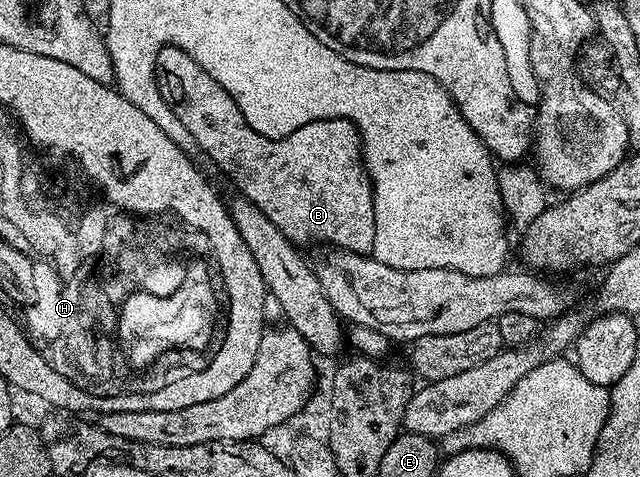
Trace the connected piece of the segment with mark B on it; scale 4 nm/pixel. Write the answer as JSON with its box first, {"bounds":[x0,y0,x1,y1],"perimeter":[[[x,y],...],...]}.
{"bounds":[156,46,376,255],"perimeter":[[[164,46],[158,52],[156,57],[156,83],[158,84],[158,92],[162,92],[162,100],[166,100],[166,104],[170,104],[174,116],[178,116],[178,120],[186,128],[186,132],[190,132],[190,136],[194,136],[197,147],[201,151],[204,149],[205,156],[237,186],[238,189],[236,190],[246,200],[250,200],[254,205],[257,205],[291,242],[295,244],[301,244],[301,242],[328,242],[324,244],[337,250],[348,250],[350,253],[371,255],[374,248],[374,216],[376,215],[374,212],[374,200],[372,199],[372,181],[368,179],[368,172],[364,169],[360,131],[357,130],[354,123],[345,118],[327,118],[326,120],[314,120],[310,124],[290,132],[290,136],[285,138],[267,138],[262,136],[258,132],[254,132],[254,128],[250,128],[250,124],[246,124],[246,120],[242,116],[238,104],[234,104],[230,92],[226,92],[226,88],[222,88],[222,84],[218,84],[218,80],[214,80],[214,76],[210,76],[210,72],[203,70],[190,55],[182,52],[176,46]]]}

